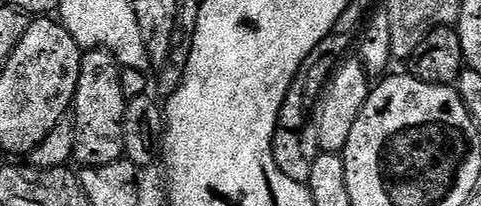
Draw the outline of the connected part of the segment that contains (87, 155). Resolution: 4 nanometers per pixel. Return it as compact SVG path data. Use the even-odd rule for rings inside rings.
M88 49L82 54L80 63L80 79L76 83L76 95L72 106L74 122L74 155L73 160L79 161L79 166L107 165L113 161L123 160L126 140L122 134L122 124L126 122L126 102L128 92L122 86L124 70L107 49Z

